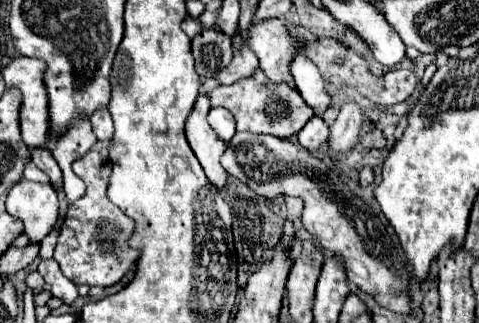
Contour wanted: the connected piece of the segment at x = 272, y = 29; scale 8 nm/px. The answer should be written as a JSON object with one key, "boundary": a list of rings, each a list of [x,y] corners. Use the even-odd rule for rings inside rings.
{"boundary":[[[265,19],[253,23],[249,27],[247,45],[257,55],[259,67],[271,81],[285,81],[289,85],[295,85],[289,73],[289,63],[295,51],[293,39],[289,39],[289,33],[285,31],[281,19]]]}

